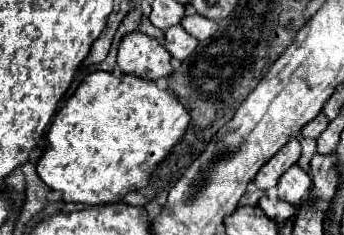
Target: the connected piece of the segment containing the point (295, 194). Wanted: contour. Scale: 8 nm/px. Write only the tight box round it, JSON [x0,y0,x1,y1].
[277,163,311,205]

